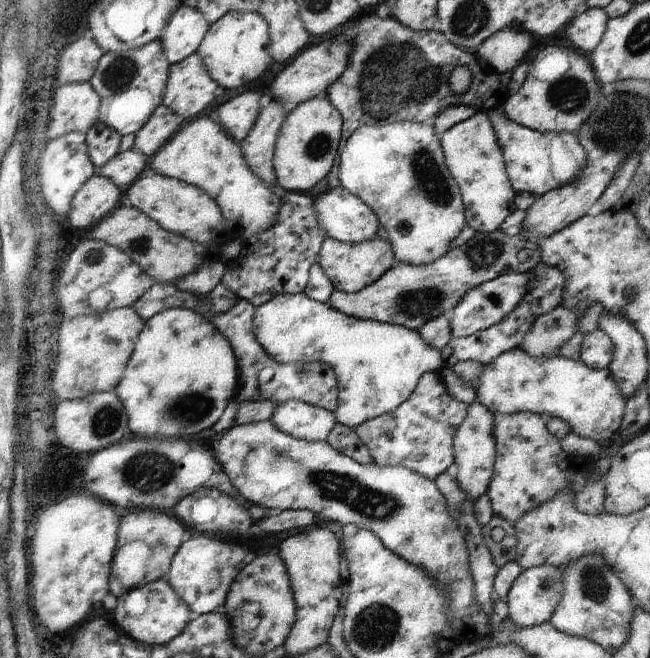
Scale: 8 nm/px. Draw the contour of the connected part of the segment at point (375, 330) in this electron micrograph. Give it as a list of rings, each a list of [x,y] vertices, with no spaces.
[[[303,293],[278,294],[268,302],[260,304],[254,312],[252,330],[266,353],[280,364],[309,364],[312,361],[329,364],[335,372],[337,387],[342,393],[341,403],[334,412],[335,419],[353,429],[367,420],[396,410],[410,398],[422,374],[439,372],[443,364],[440,351],[426,345],[418,331],[402,325],[354,318]]]

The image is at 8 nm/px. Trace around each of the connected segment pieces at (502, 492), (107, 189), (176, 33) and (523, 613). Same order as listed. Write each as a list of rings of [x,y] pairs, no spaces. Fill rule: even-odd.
[[[522,411],[514,414],[493,413],[493,437],[495,438],[496,458],[493,462],[493,477],[490,481],[487,495],[489,496],[494,515],[500,515],[508,522],[514,523],[526,513],[536,509],[541,504],[548,502],[554,495],[561,493],[564,489],[573,494],[574,506],[585,515],[601,515],[605,512],[603,505],[605,499],[605,476],[596,473],[591,477],[591,468],[576,468],[576,478],[572,477],[570,470],[564,466],[569,458],[559,443],[559,438],[554,436],[545,425],[544,417],[539,414]]]
[[[95,174],[87,181],[72,200],[68,220],[74,228],[86,228],[104,219],[121,205],[125,189],[110,178]]]
[[[182,3],[166,24],[159,40],[168,63],[178,64],[184,58],[197,53],[209,29],[210,24],[197,7],[190,8]]]
[[[540,565],[524,569],[512,583],[505,600],[508,605],[508,618],[520,627],[531,627],[547,623],[554,614],[556,605],[564,592],[562,568],[554,565]]]

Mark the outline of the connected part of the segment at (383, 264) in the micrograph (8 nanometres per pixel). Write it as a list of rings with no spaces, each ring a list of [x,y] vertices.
[[[376,236],[359,243],[343,243],[326,237],[317,256],[317,263],[330,278],[336,291],[355,293],[376,282],[392,265],[395,256],[392,245]]]

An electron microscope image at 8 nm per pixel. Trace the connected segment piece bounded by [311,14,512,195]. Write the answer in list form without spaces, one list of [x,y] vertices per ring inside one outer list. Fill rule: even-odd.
[[[369,14],[361,17],[357,25],[350,28],[346,38],[351,40],[349,61],[342,74],[334,82],[331,82],[324,92],[324,96],[334,105],[334,108],[338,109],[343,118],[340,146],[338,146],[338,152],[336,152],[332,170],[316,186],[312,187],[311,195],[325,192],[329,187],[341,186],[338,168],[341,163],[340,154],[342,154],[351,134],[362,125],[384,126],[400,121],[424,123],[425,120],[438,116],[447,108],[458,105],[466,105],[475,108],[477,111],[487,112],[502,107],[511,96],[510,89],[508,89],[508,83],[512,78],[511,71],[497,73],[487,70],[480,64],[473,51],[467,51],[452,44],[440,30],[415,31],[404,26],[392,16],[381,19],[377,14]],[[457,66],[467,66],[471,70],[472,84],[468,92],[463,95],[454,94],[450,90],[448,82],[450,73]]]

